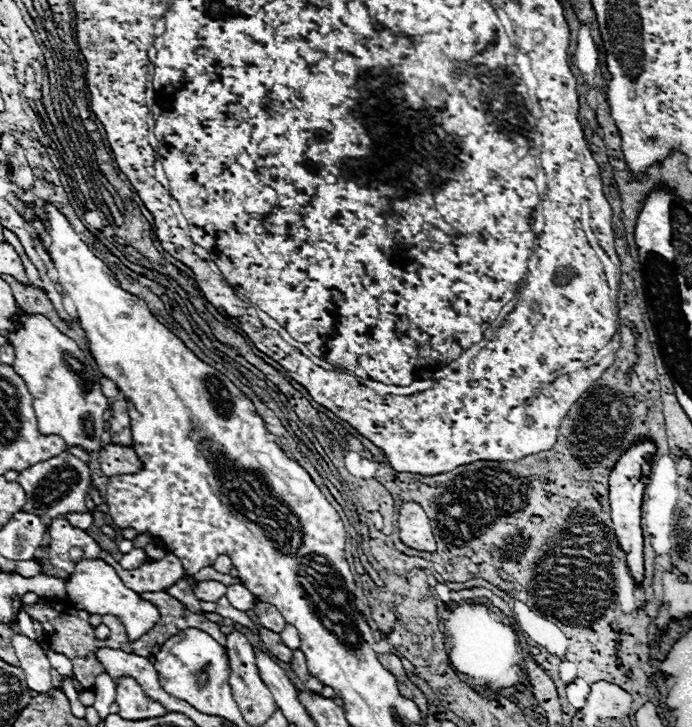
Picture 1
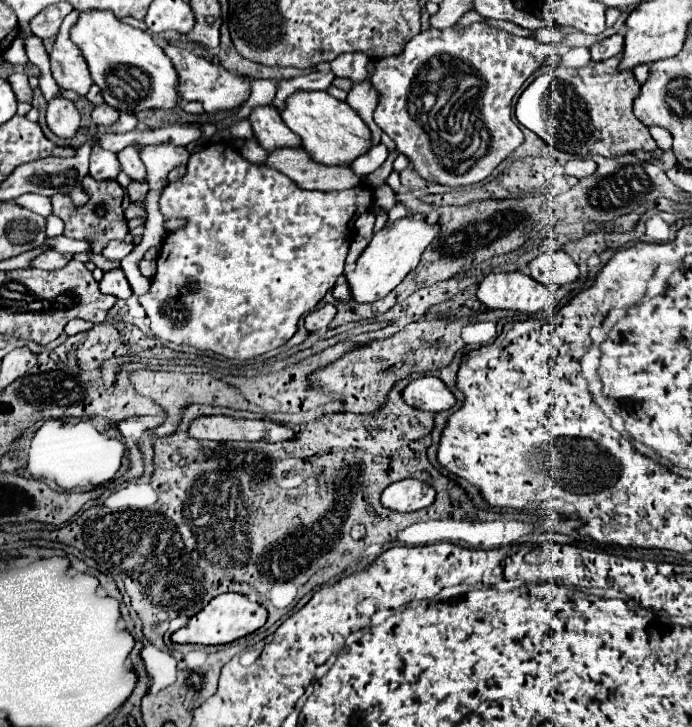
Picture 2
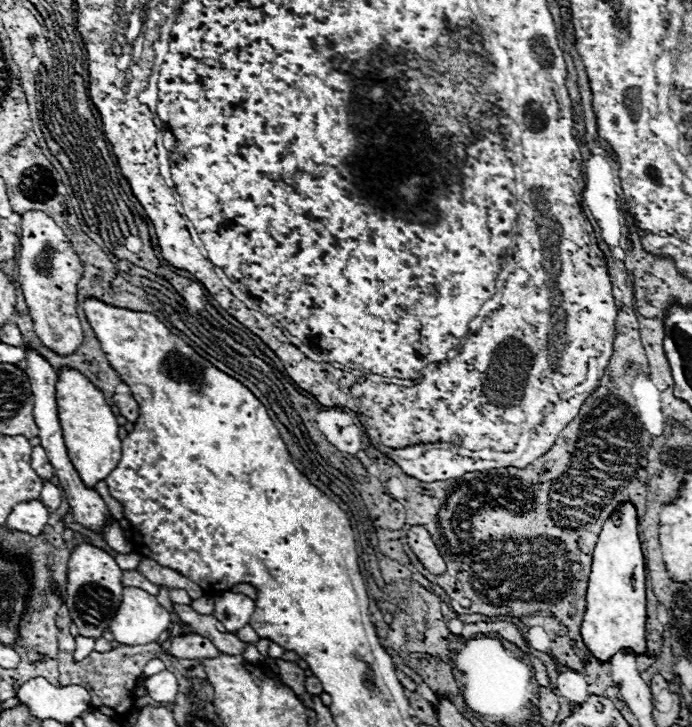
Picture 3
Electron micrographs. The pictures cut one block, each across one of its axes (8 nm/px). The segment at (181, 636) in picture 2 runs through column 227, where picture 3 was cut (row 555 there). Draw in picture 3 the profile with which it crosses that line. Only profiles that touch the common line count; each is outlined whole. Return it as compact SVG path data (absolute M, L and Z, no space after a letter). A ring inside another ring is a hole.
M620 504L602 526L594 548L594 562L586 590L586 616L582 640L600 660L612 658L618 650L646 652L646 566L638 538L638 514L634 504Z

